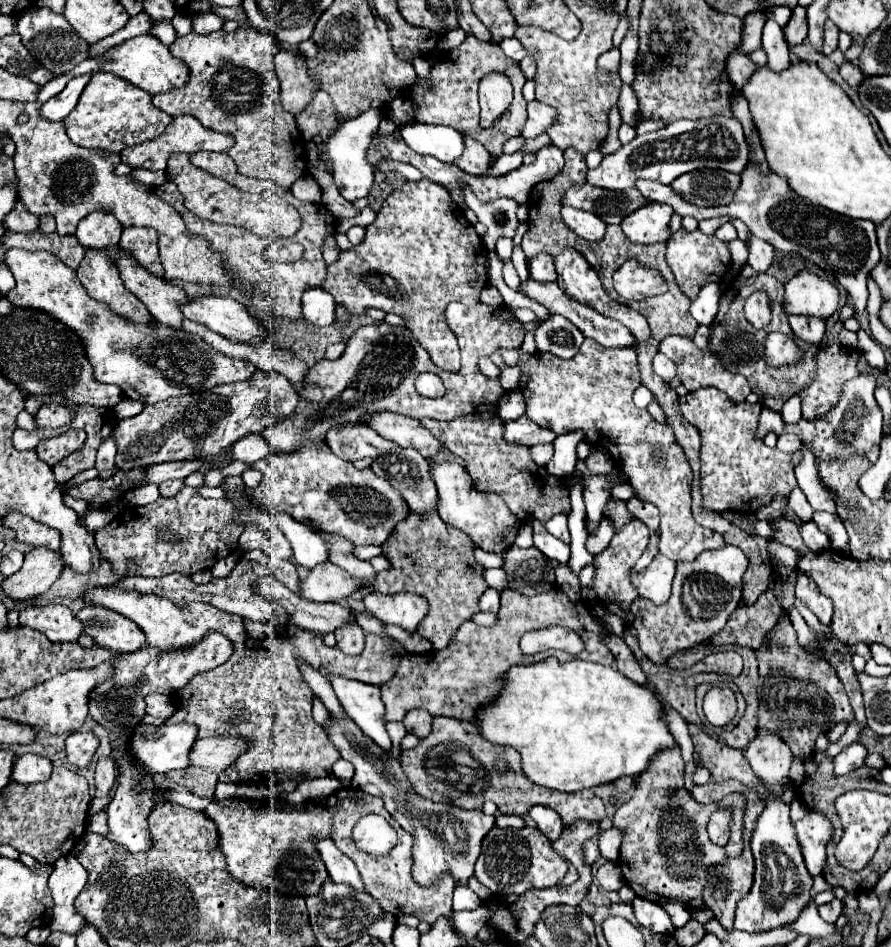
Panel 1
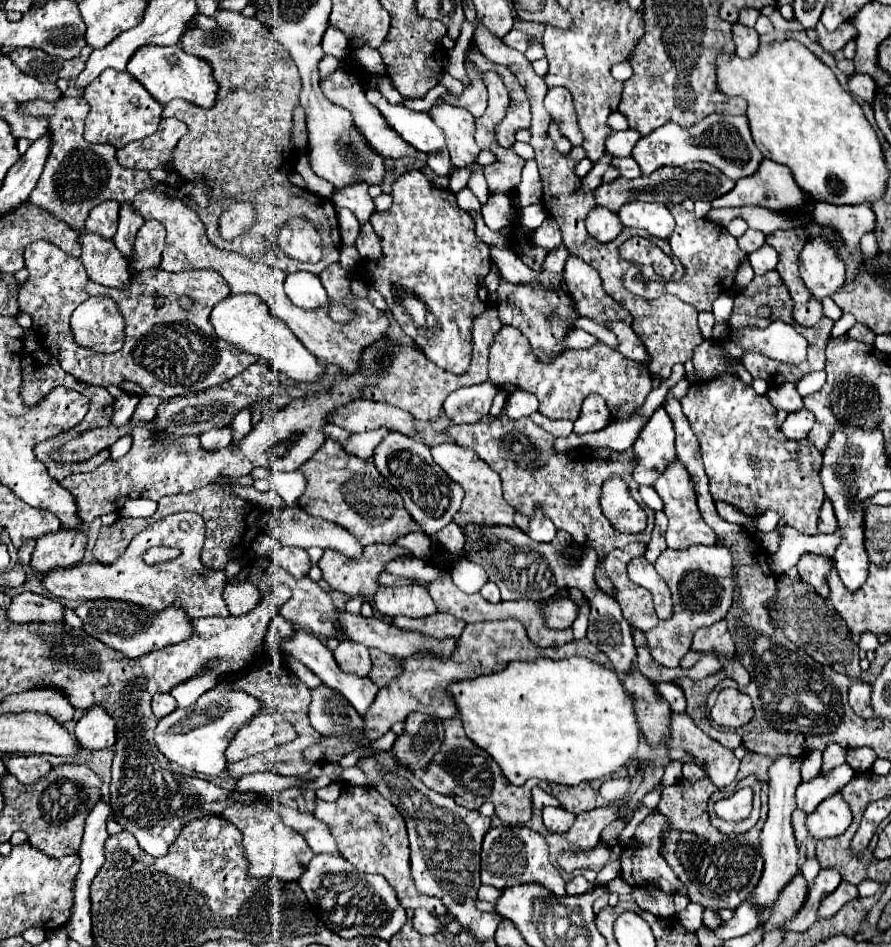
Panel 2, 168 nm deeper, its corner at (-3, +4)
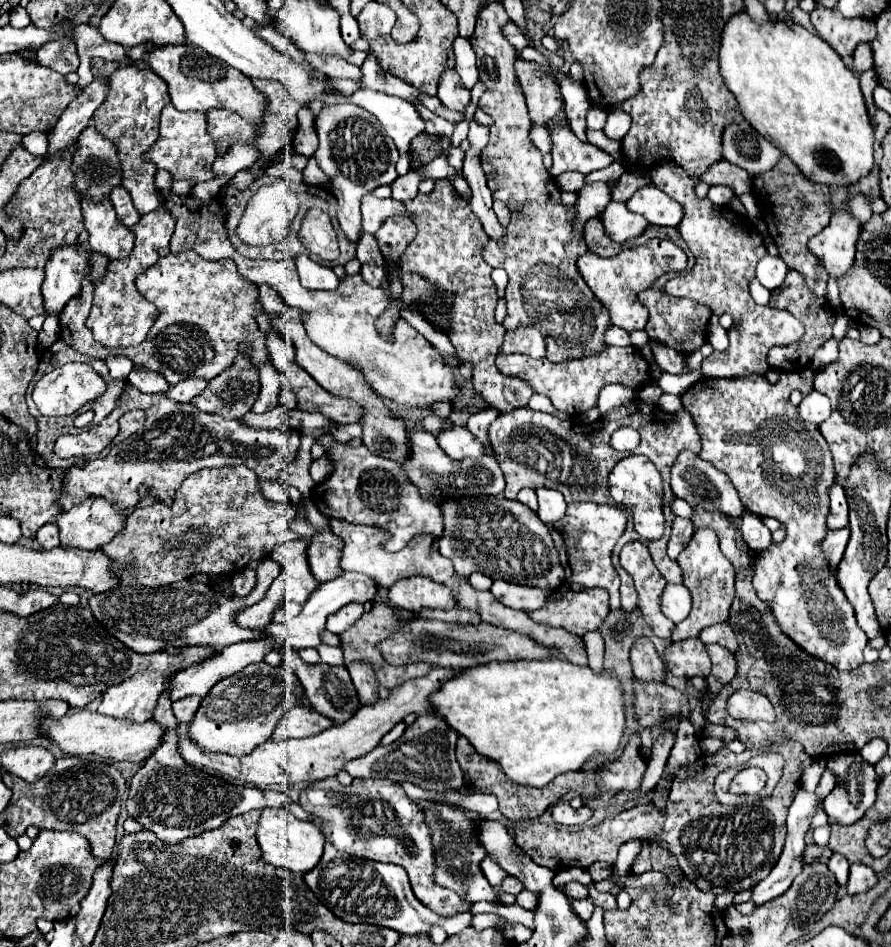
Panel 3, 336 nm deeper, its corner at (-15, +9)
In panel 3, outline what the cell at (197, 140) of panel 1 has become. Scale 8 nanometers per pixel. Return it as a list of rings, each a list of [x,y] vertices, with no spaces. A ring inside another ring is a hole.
[[[166,105],[160,117],[160,135],[156,143],[144,153],[144,159],[154,163],[158,169],[166,169],[174,179],[212,179],[212,163],[216,159],[214,143],[206,133],[206,117],[196,111],[178,111],[174,105]]]

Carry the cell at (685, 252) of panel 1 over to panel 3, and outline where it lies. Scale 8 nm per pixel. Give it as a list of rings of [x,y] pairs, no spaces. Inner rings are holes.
[[[668,161],[668,163],[660,163],[656,165],[652,171],[652,183],[656,183],[658,189],[662,189],[666,195],[670,195],[672,199],[676,199],[682,209],[684,209],[684,219],[682,223],[678,225],[678,231],[682,235],[682,239],[688,243],[694,259],[696,259],[696,265],[690,273],[686,275],[678,275],[672,279],[672,295],[678,295],[678,297],[690,297],[702,305],[708,305],[712,309],[714,315],[724,315],[724,313],[730,313],[734,317],[734,325],[728,329],[728,337],[730,337],[730,345],[726,351],[712,351],[712,355],[708,359],[702,361],[702,373],[704,377],[740,377],[740,375],[750,375],[750,373],[756,373],[756,375],[764,375],[768,371],[768,363],[766,363],[766,355],[772,347],[780,345],[780,347],[788,347],[796,341],[802,339],[804,335],[804,325],[790,313],[790,311],[782,311],[782,309],[772,309],[772,307],[760,307],[754,303],[754,299],[750,297],[748,293],[748,281],[754,279],[754,273],[756,273],[756,265],[758,261],[766,255],[766,247],[764,247],[764,241],[762,237],[758,235],[756,227],[744,217],[744,215],[738,215],[736,211],[732,211],[728,205],[714,205],[712,201],[708,199],[698,199],[694,195],[694,179],[690,179],[684,169],[680,165],[676,165],[674,161]]]

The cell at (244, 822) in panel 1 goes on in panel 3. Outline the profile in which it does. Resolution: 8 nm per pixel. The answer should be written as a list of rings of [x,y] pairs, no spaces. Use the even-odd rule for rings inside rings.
[[[262,809],[256,839],[262,849],[262,859],[266,863],[300,875],[312,871],[312,867],[316,867],[324,853],[324,835],[320,833],[320,829],[312,821],[300,821],[284,809]]]

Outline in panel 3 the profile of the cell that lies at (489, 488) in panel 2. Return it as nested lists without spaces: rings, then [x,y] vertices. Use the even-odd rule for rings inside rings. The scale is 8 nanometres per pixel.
[[[466,427],[444,429],[438,435],[438,445],[452,459],[466,459],[466,457],[478,459],[478,457],[484,455],[482,441],[476,435],[472,435]]]

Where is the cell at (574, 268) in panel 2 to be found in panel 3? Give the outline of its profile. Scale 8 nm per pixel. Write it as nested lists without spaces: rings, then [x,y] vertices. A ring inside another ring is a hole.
[[[648,239],[644,245],[624,249],[616,257],[604,259],[594,253],[584,253],[578,259],[578,269],[586,281],[586,285],[592,289],[592,293],[598,297],[598,301],[608,309],[610,323],[616,327],[622,327],[624,331],[636,331],[644,329],[648,321],[648,309],[640,303],[636,303],[636,293],[644,287],[650,287],[660,275],[670,271],[684,271],[688,265],[686,253],[676,247],[670,239]]]

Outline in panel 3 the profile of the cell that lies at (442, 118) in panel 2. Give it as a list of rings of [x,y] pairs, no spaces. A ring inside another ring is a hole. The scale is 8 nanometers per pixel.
[[[454,69],[446,71],[446,75],[440,77],[438,99],[442,101],[442,105],[446,105],[448,109],[458,111],[458,113],[464,113],[466,107],[470,105],[470,91],[466,87],[462,87],[460,77],[456,75]]]

